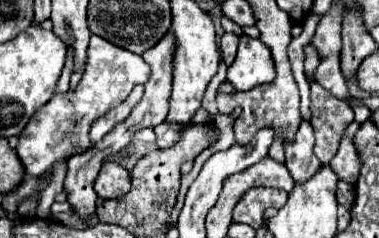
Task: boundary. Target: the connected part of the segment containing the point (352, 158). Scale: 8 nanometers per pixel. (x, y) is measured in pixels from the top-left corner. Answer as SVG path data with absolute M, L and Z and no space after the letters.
M355 121L345 129L341 145L339 145L339 151L337 151L337 155L329 163L337 171L339 179L345 181L345 183L349 183L349 185L357 183L361 167L363 167L361 155L359 155L355 143L353 143L353 135L355 135L357 129L359 129L359 123L355 123Z

